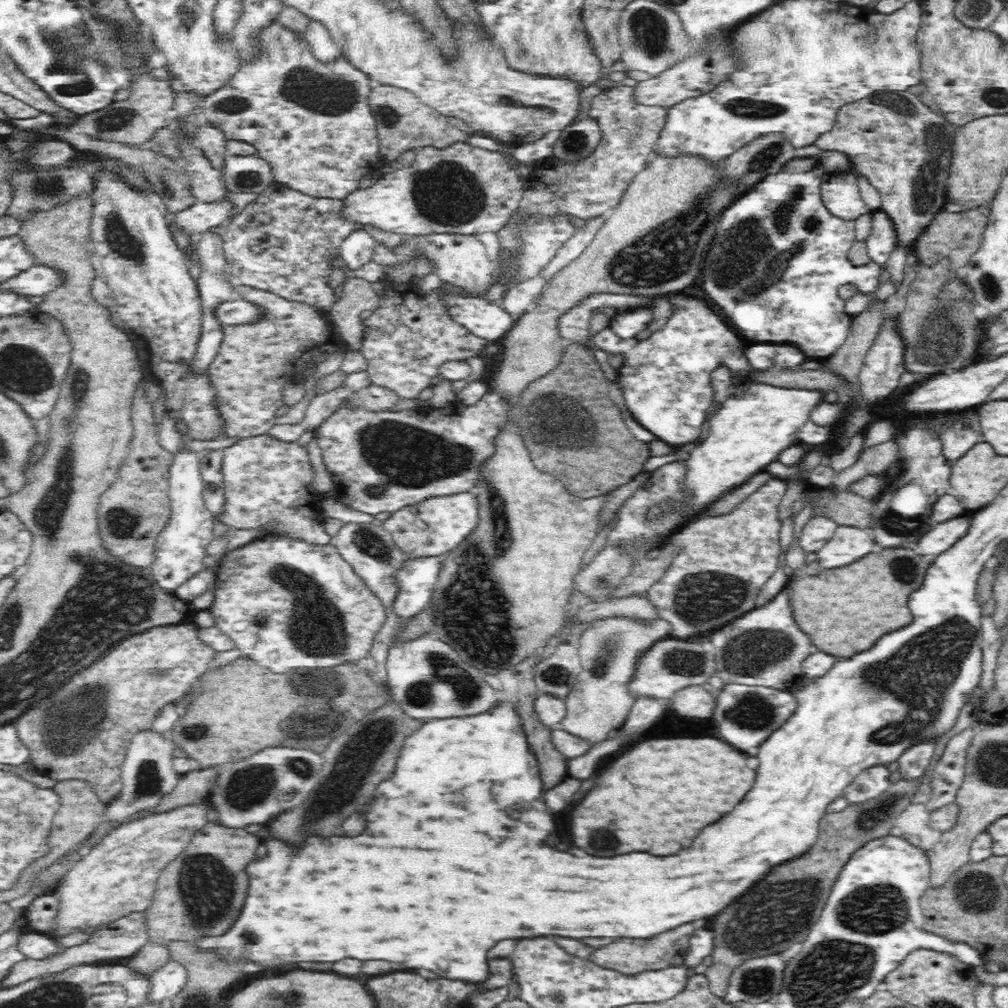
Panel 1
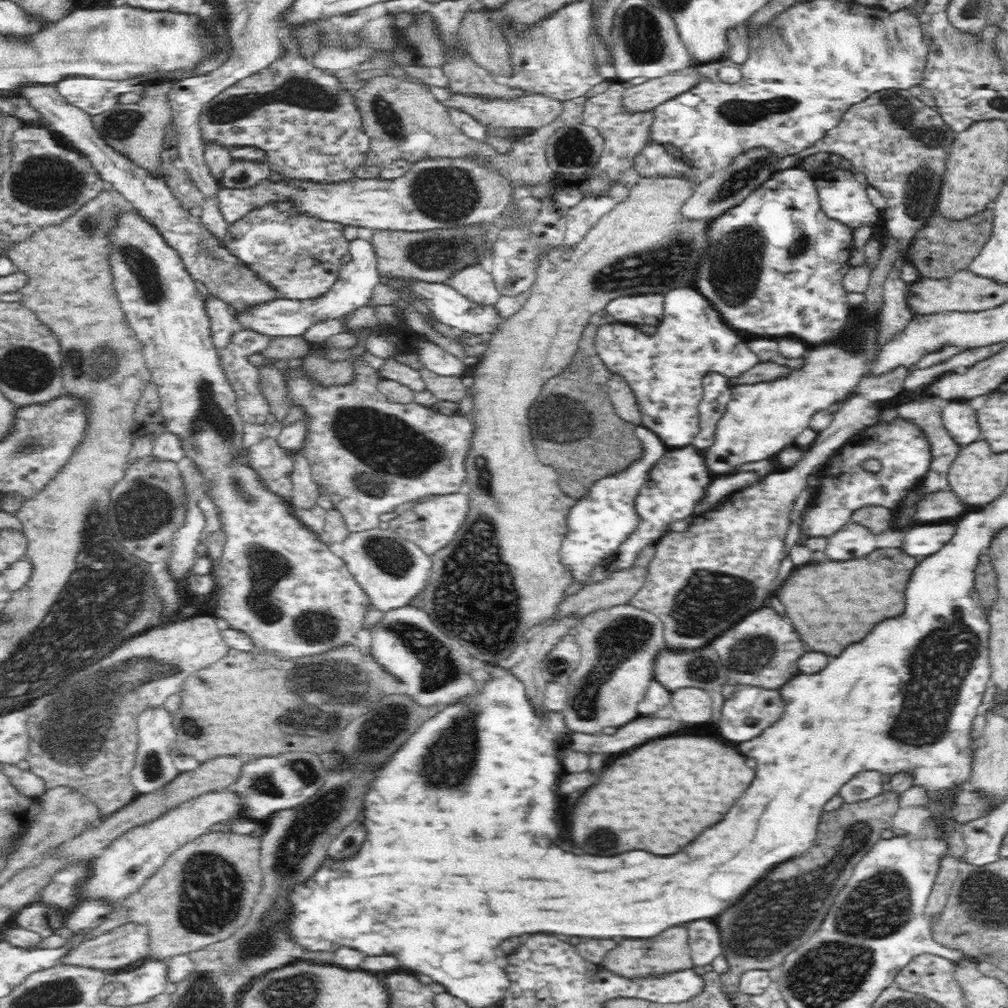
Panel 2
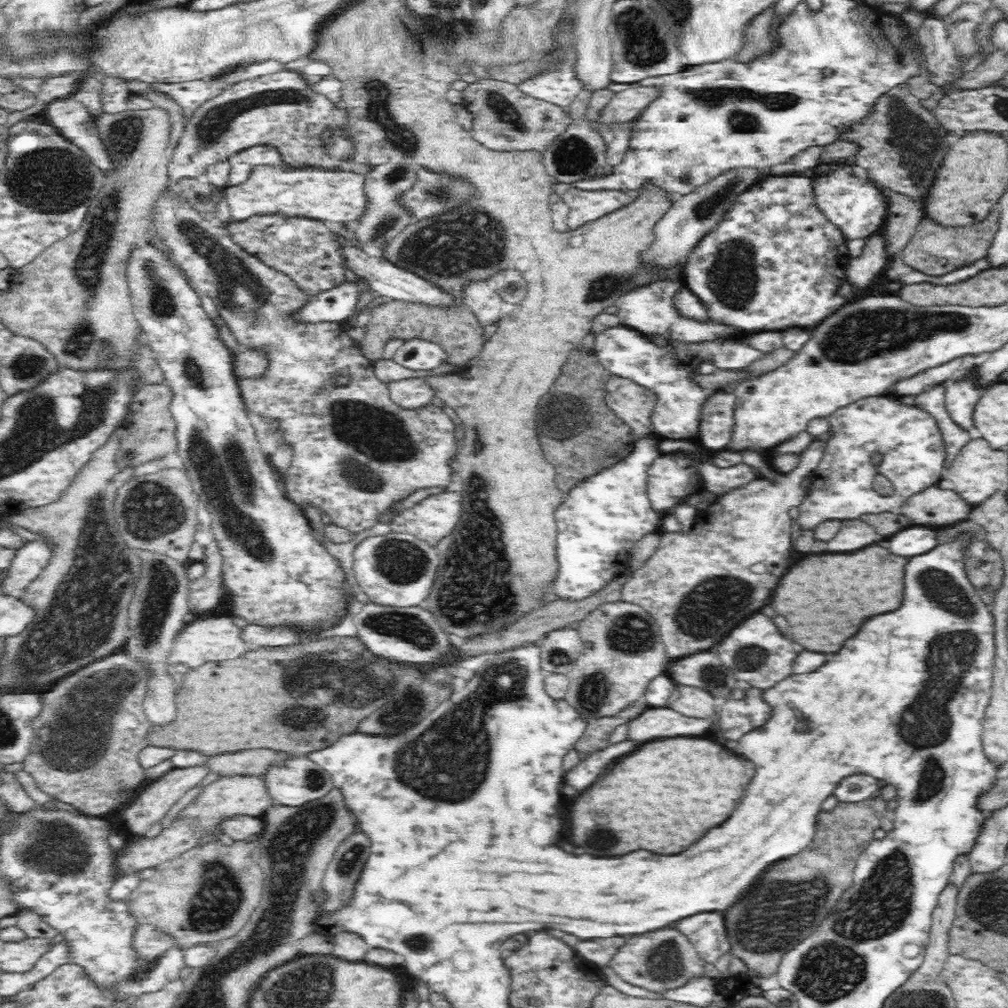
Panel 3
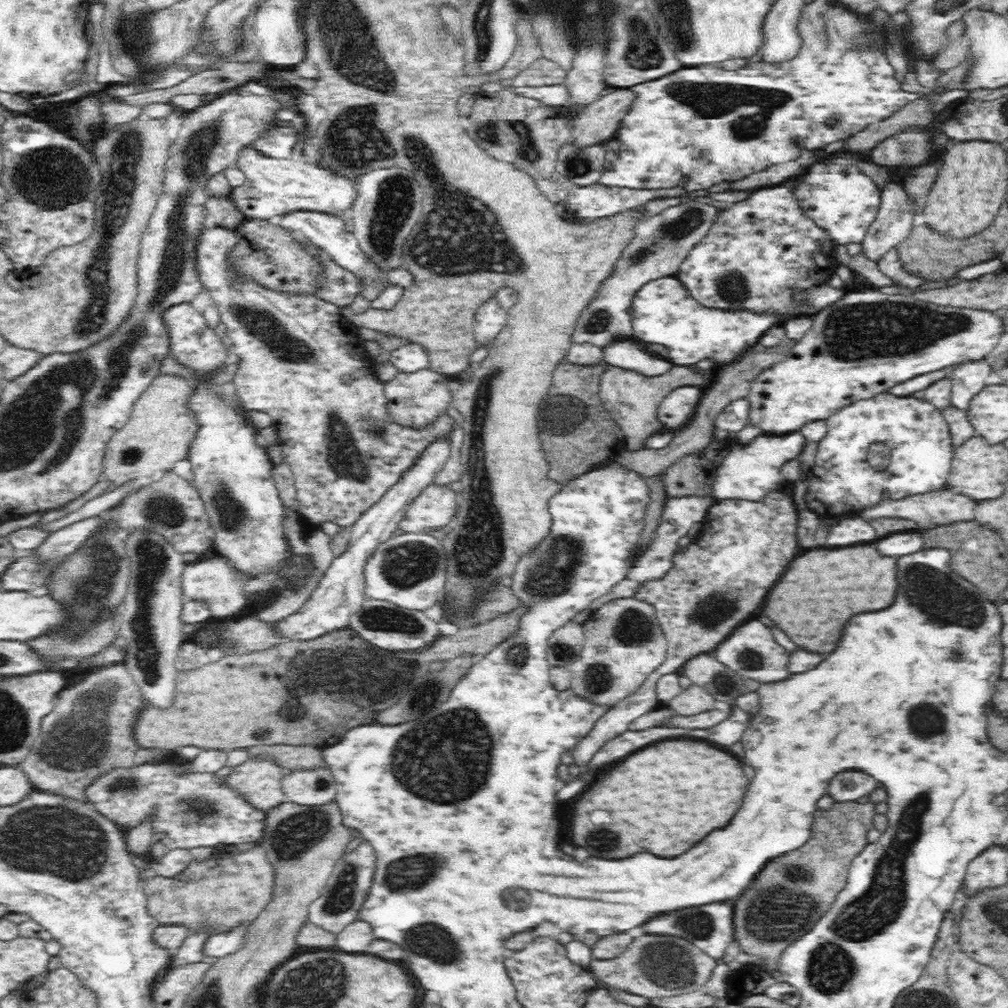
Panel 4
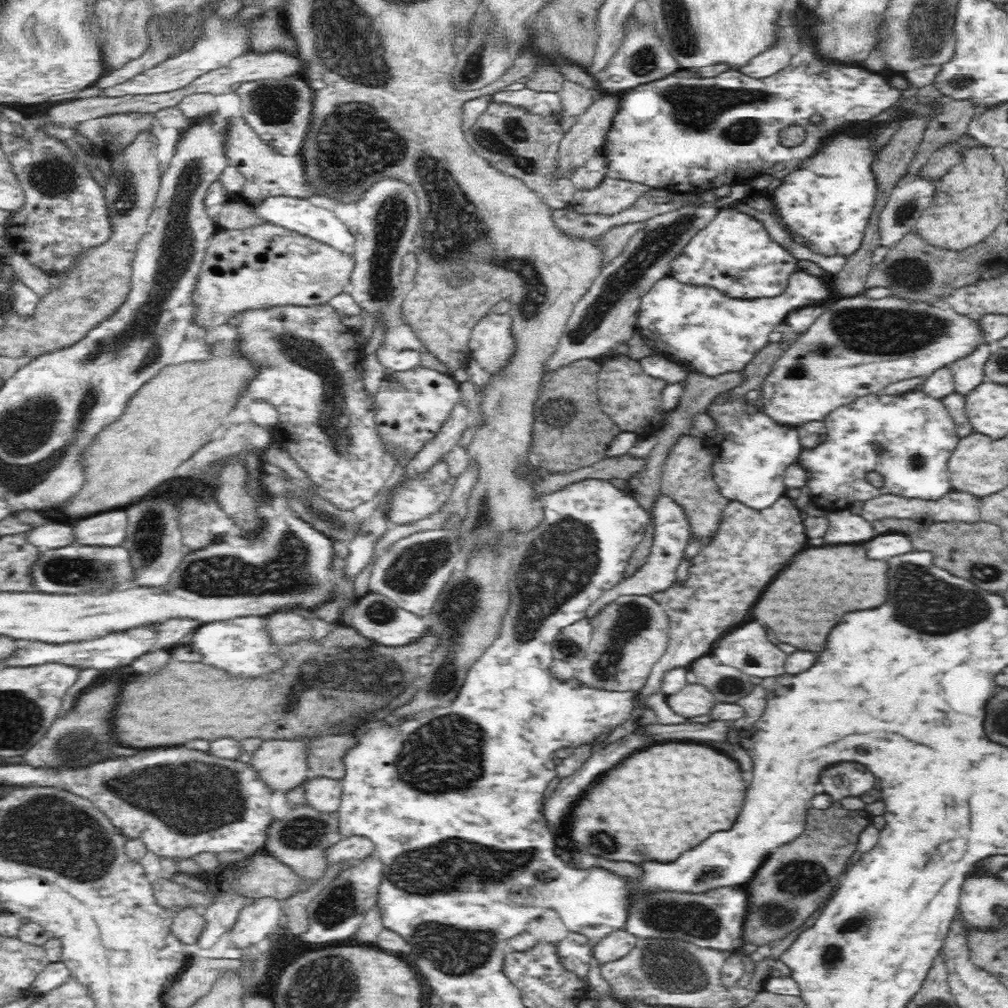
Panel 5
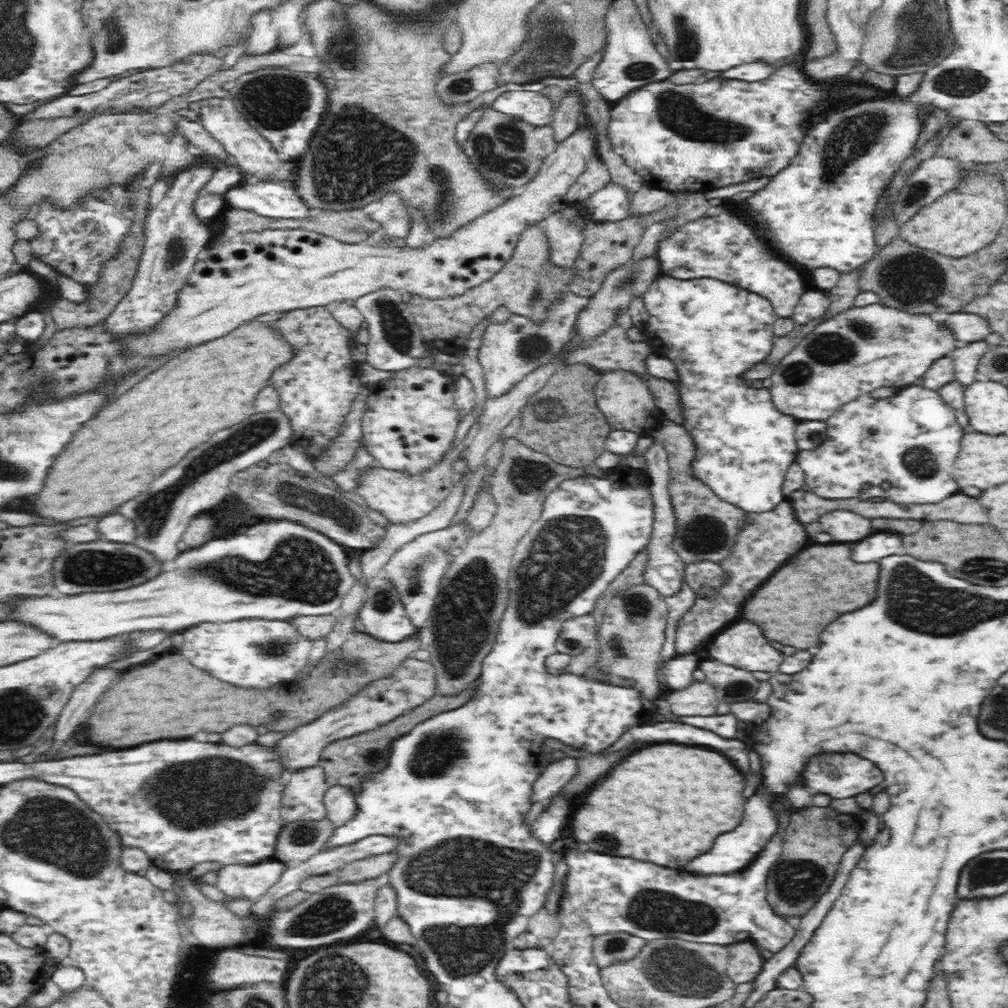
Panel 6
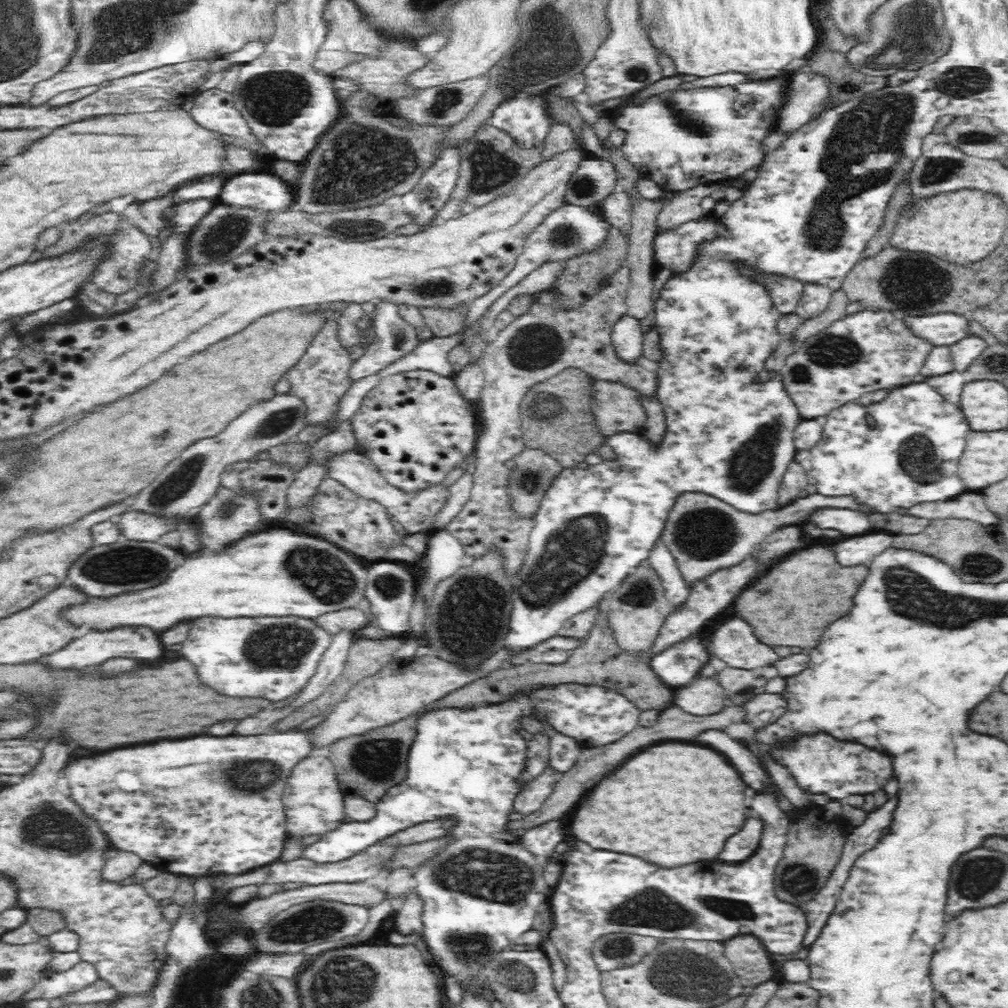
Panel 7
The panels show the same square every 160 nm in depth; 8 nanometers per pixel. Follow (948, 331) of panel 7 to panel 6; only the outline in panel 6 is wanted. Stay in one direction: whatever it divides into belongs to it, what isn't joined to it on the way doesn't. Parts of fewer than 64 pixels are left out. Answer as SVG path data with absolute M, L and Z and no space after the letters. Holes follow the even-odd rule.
M960 311L943 317L944 322L948 322L950 329L954 331L954 335L961 345L985 341L992 334L990 319L978 314L968 314Z

